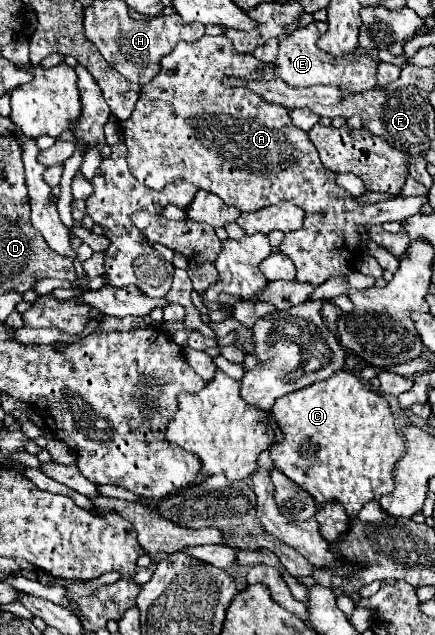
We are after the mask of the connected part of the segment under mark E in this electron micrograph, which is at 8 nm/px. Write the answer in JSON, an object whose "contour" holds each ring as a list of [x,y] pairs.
{"contour":[[[312,21],[306,27],[298,27],[286,41],[280,43],[280,53],[278,53],[278,75],[292,87],[312,87],[312,85],[336,85],[340,89],[352,91],[352,93],[362,93],[372,87],[376,87],[376,67],[378,63],[370,55],[344,55],[344,57],[334,57],[330,53],[324,53],[318,49],[316,41],[320,35],[327,31],[327,22]]]}

